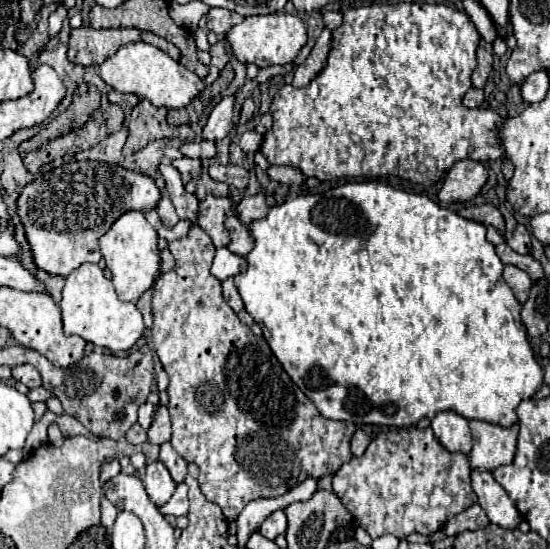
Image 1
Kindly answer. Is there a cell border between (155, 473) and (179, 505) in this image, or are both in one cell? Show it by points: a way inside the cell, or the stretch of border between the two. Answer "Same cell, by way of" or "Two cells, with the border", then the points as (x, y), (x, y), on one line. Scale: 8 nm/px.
Two cells, with the border (160, 508), (170, 501), (170, 497), (174, 494), (177, 484)

